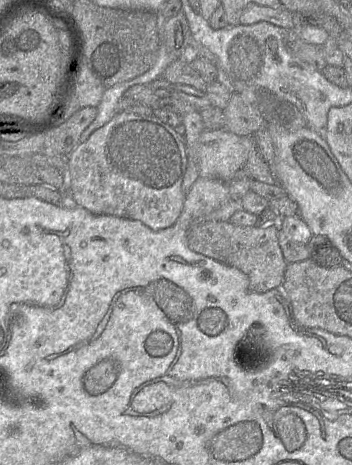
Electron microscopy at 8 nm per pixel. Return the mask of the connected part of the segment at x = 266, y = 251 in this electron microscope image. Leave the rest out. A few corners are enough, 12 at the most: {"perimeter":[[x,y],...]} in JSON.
{"perimeter":[[207,221],[188,247],[235,267],[250,289],[281,287],[278,225]]}

